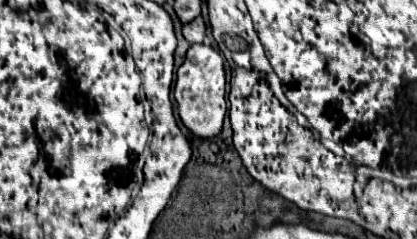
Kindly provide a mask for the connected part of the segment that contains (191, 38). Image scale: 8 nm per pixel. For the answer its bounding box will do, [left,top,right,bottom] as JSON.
[182,16,206,44]

